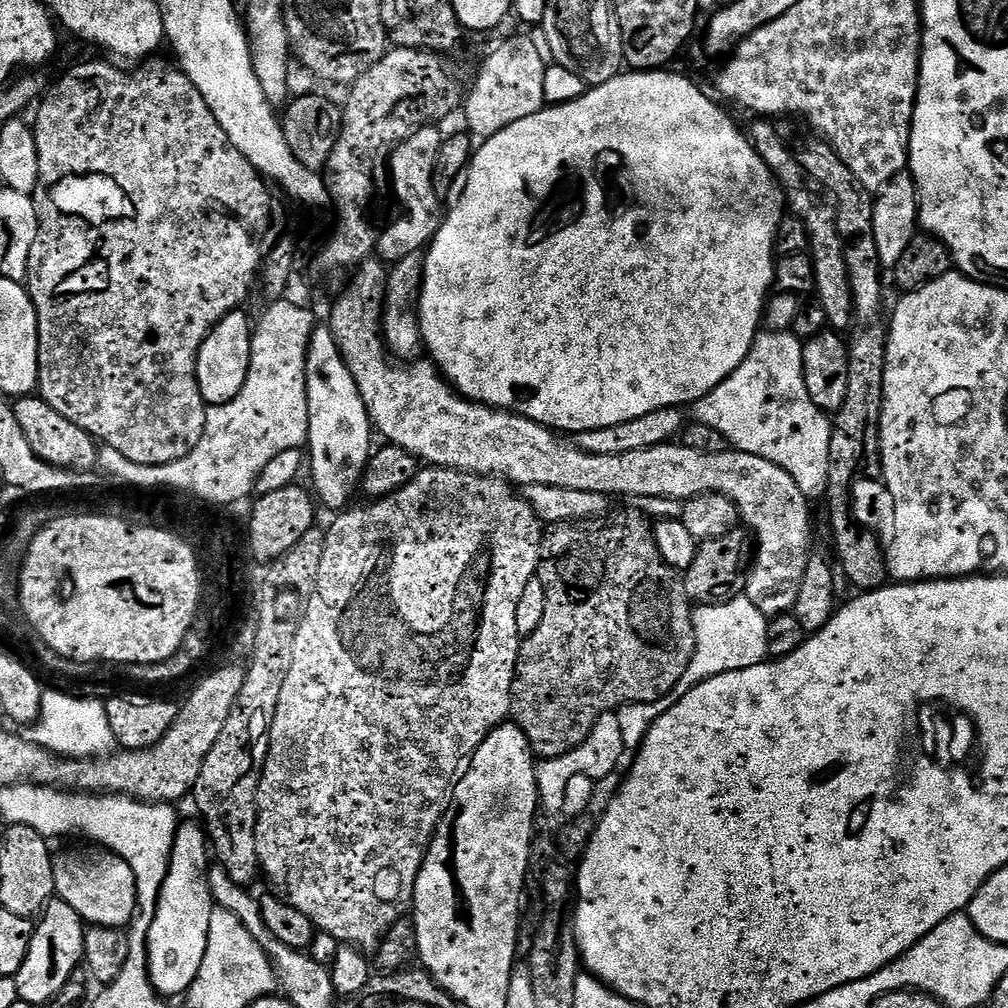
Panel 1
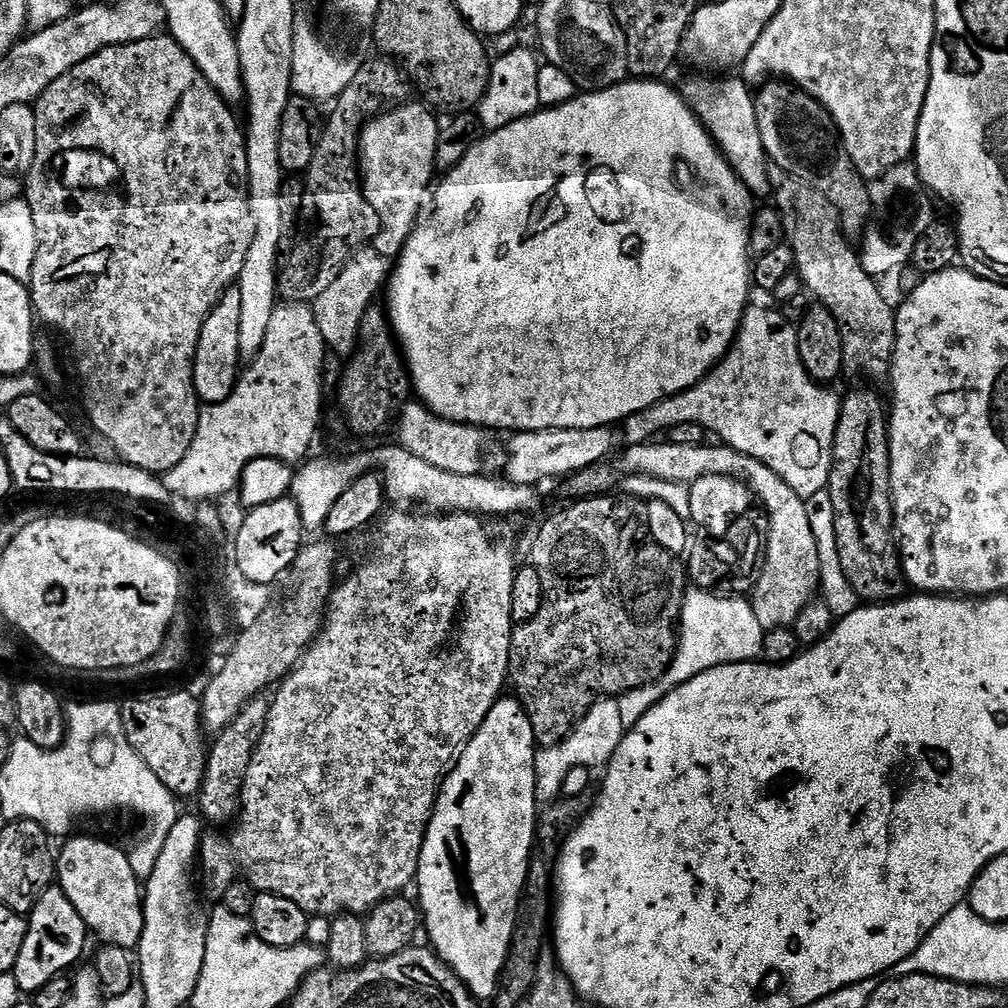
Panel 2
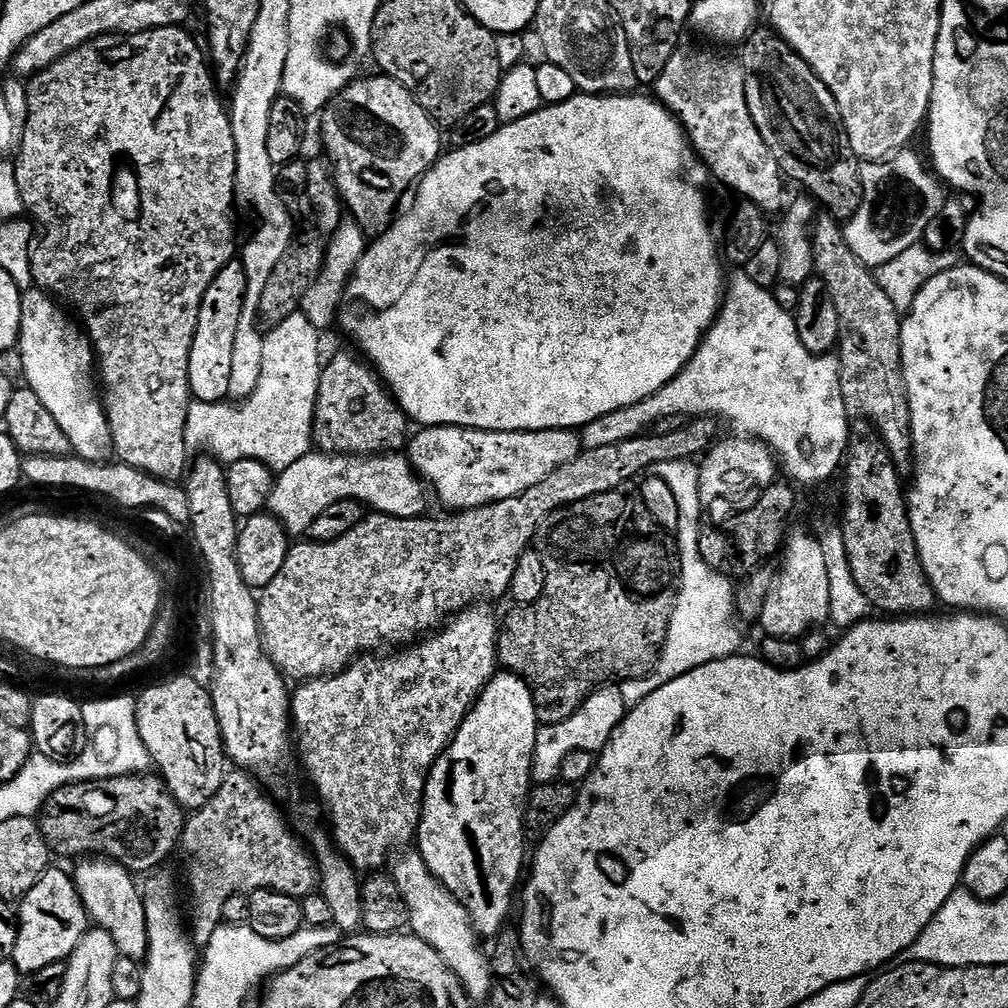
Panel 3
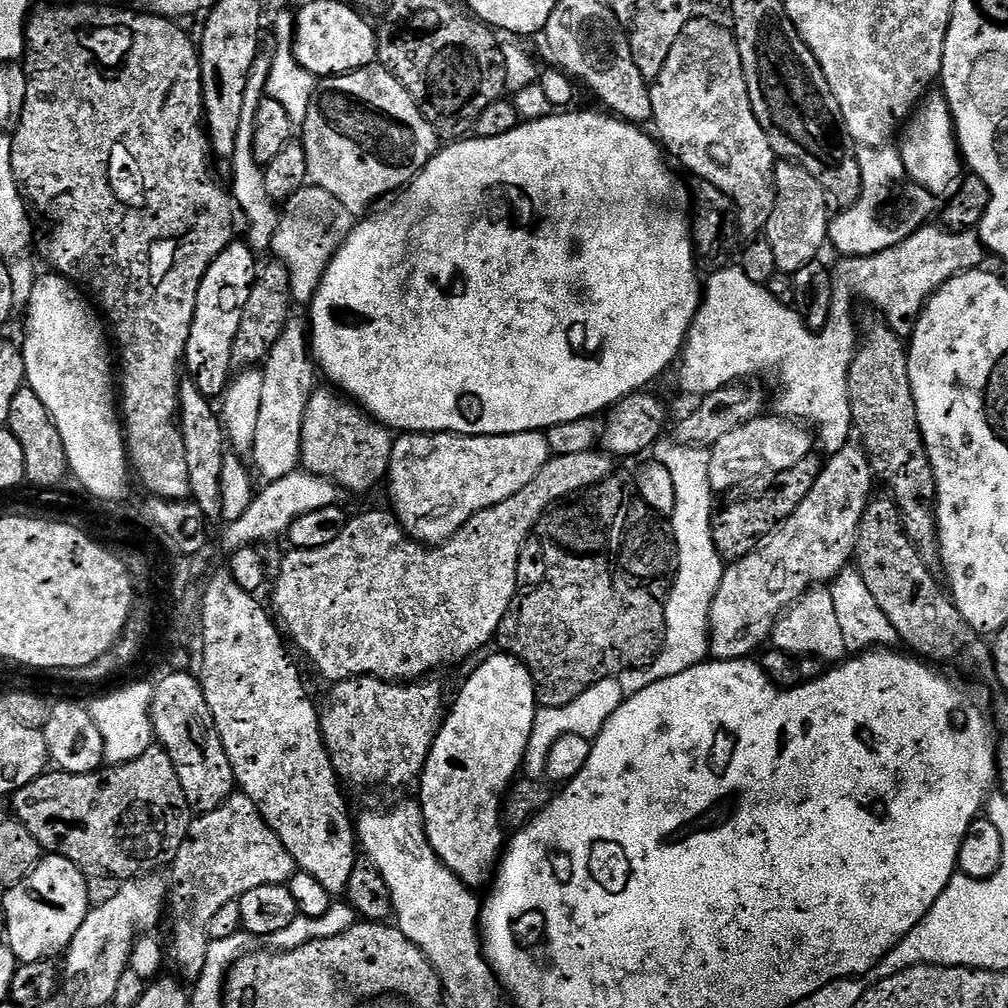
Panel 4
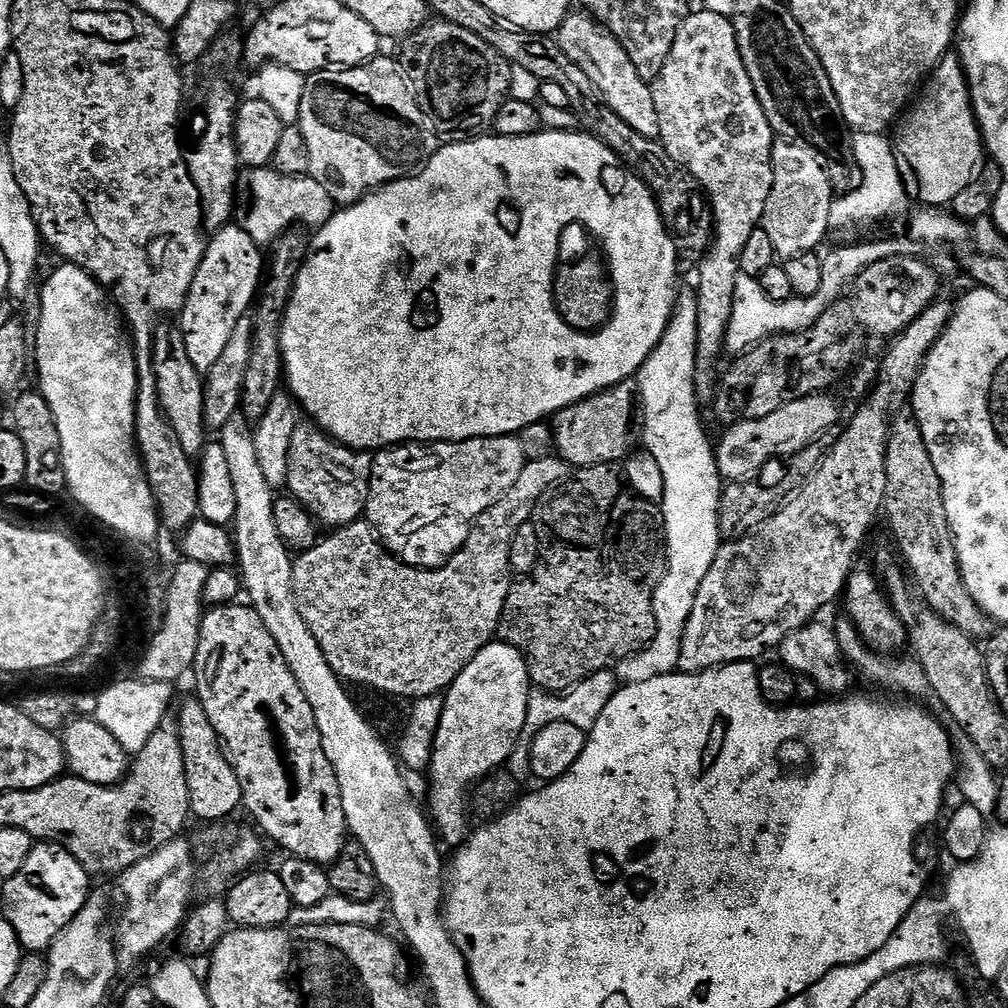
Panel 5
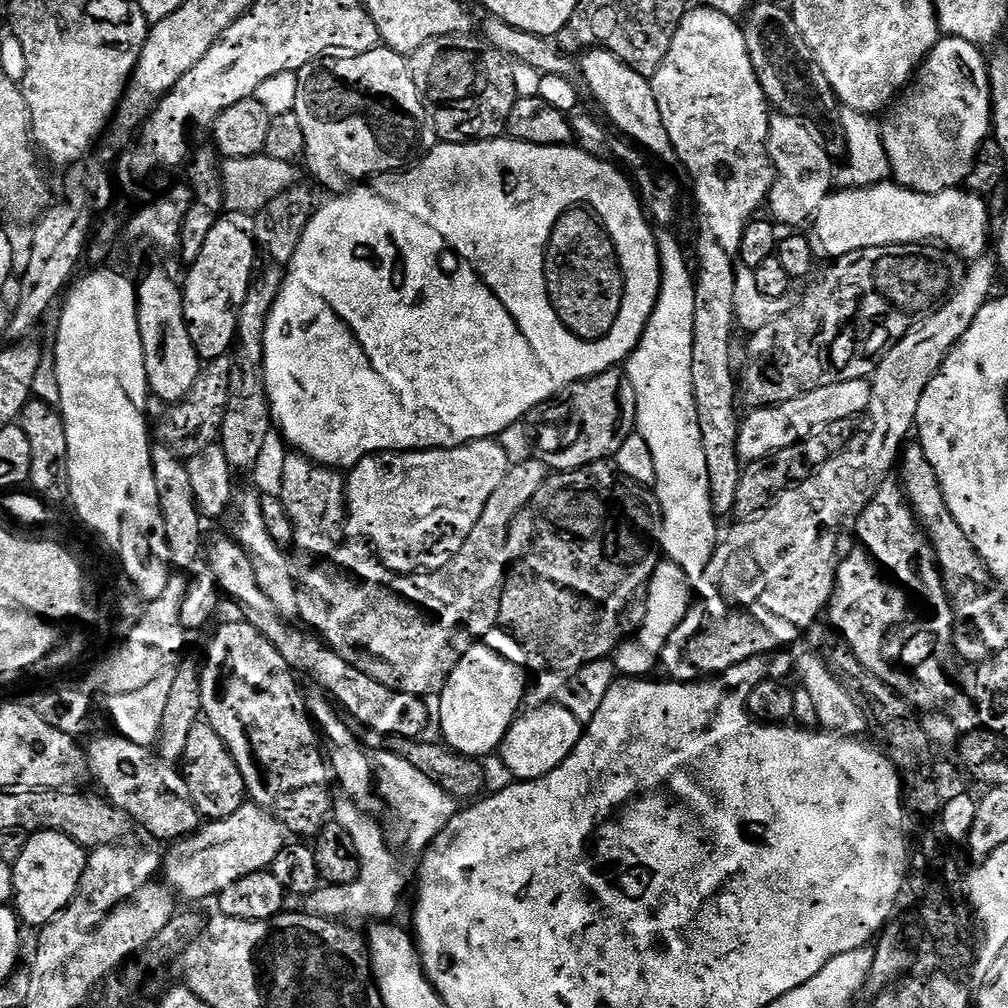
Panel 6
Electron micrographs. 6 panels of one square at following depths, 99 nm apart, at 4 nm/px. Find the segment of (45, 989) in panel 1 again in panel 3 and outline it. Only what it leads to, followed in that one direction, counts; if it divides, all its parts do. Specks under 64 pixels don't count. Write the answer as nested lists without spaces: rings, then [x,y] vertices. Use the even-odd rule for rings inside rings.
[[[56,866],[49,867],[42,878],[34,882],[34,890],[19,901],[16,945],[11,963],[22,974],[31,974],[51,964],[67,961],[89,928],[90,917],[80,900],[75,879]]]

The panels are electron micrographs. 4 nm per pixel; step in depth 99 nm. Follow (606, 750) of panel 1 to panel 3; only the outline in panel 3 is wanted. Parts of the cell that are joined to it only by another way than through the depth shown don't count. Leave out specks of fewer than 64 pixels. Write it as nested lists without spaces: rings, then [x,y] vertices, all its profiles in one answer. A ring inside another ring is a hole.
[[[601,686],[589,696],[588,701],[578,711],[570,714],[570,718],[566,718],[566,722],[537,727],[536,745],[532,755],[532,784],[553,783],[559,777],[560,767],[568,754],[575,752],[599,754],[610,742],[614,730],[620,727],[625,715],[626,709],[619,687]]]

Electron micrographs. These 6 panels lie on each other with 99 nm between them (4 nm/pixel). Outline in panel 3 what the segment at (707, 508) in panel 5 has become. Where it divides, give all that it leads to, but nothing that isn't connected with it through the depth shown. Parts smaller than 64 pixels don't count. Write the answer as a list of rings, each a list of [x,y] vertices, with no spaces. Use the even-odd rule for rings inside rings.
[[[690,460],[662,462],[656,465],[654,474],[670,488],[675,501],[678,502],[678,526],[674,533],[677,544],[675,544],[675,547],[678,549],[678,591],[676,593],[676,605],[672,608],[668,637],[664,643],[664,648],[660,651],[660,657],[654,666],[654,670],[642,678],[625,680],[619,685],[625,709],[638,706],[638,702],[650,698],[650,694],[654,694],[654,690],[666,686],[666,682],[670,682],[698,666],[706,666],[715,660],[727,660],[735,657],[739,653],[736,651],[740,648],[740,632],[736,629],[737,617],[734,615],[736,612],[736,594],[733,581],[727,576],[712,571],[712,568],[706,566],[700,556],[700,534],[702,531],[700,511],[702,511],[702,505],[700,503],[699,467]]]

